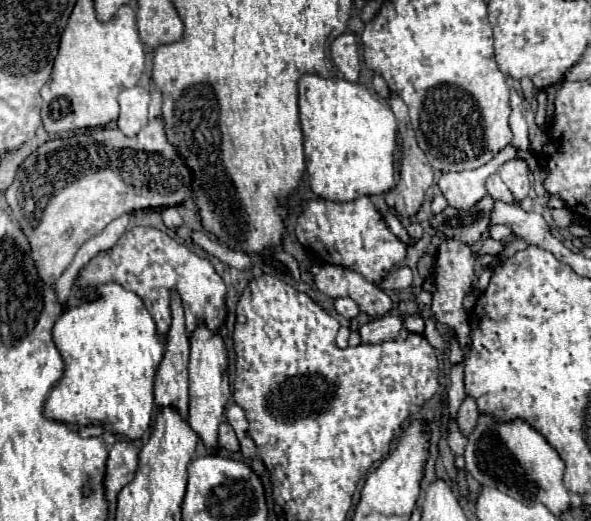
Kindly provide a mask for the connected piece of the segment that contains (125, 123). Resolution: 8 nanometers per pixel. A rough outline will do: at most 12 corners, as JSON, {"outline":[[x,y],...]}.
{"outline":[[144,87],[124,89],[118,119],[108,125],[134,137],[148,123],[150,93]]}

